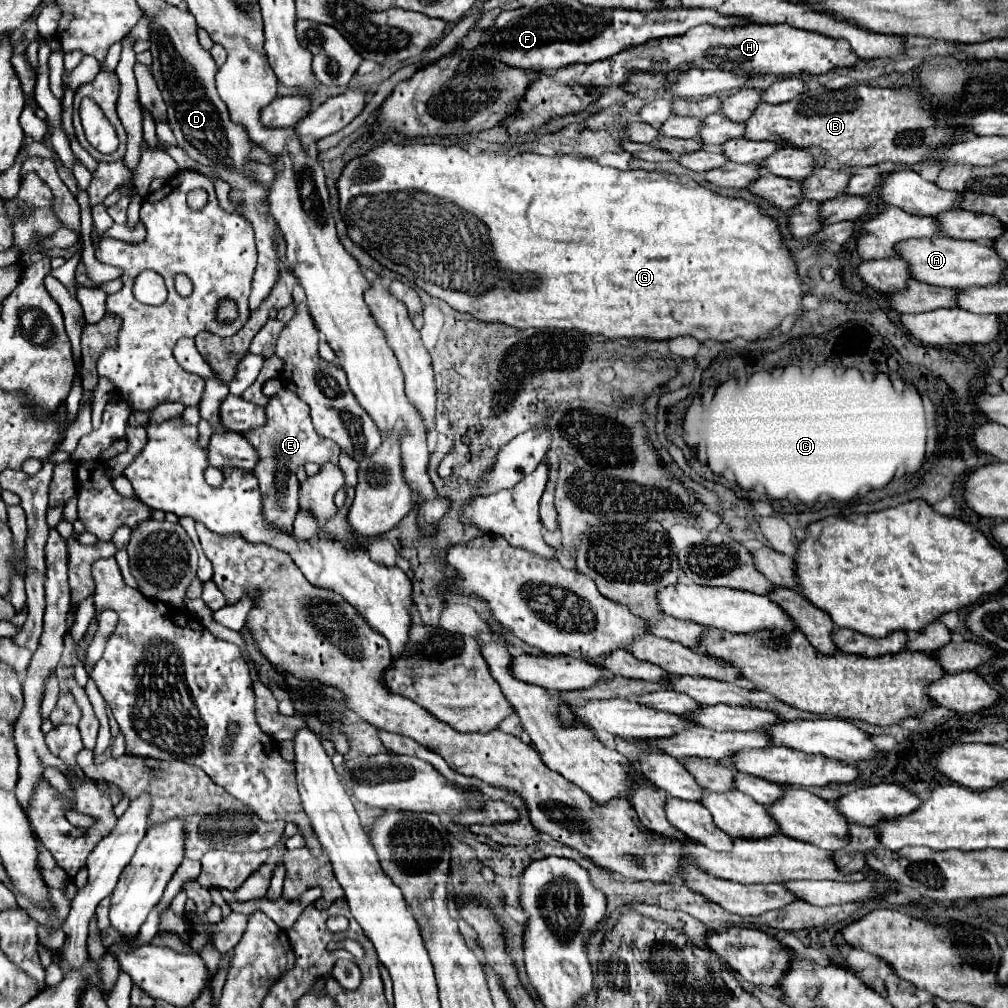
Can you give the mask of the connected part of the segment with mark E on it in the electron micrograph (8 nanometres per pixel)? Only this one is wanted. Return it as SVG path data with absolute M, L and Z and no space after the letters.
M285 387L277 395L269 397L269 401L265 405L265 415L267 415L267 423L245 431L243 437L253 445L253 449L259 455L257 465L251 473L259 481L259 489L261 489L261 497L263 497L263 515L273 529L277 529L281 533L291 533L293 521L299 511L297 469L309 461L317 463L317 465L323 465L323 463L337 465L341 449L335 441L329 441L329 439L323 439L317 435L313 421L311 421L309 405L303 403L293 391L289 391Z

